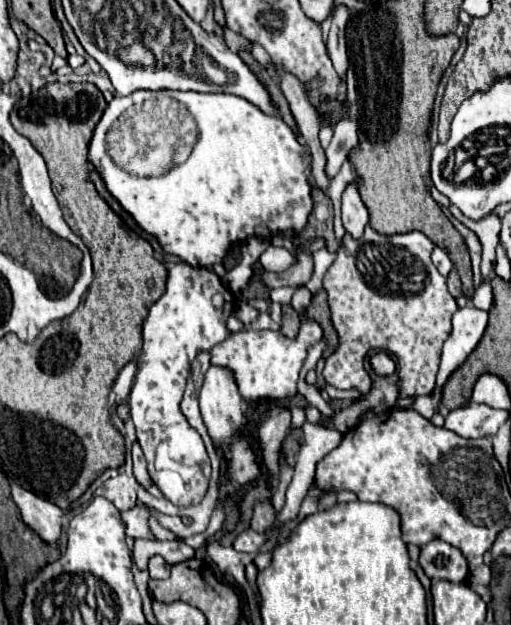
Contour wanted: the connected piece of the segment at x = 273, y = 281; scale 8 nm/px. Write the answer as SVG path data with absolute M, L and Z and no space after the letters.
M296 254L298 256L298 262L288 268L286 272L280 272L280 274L264 274L264 284L268 288L278 288L278 286L292 286L292 288L298 288L298 286L304 286L310 276L312 276L312 256L310 254Z

